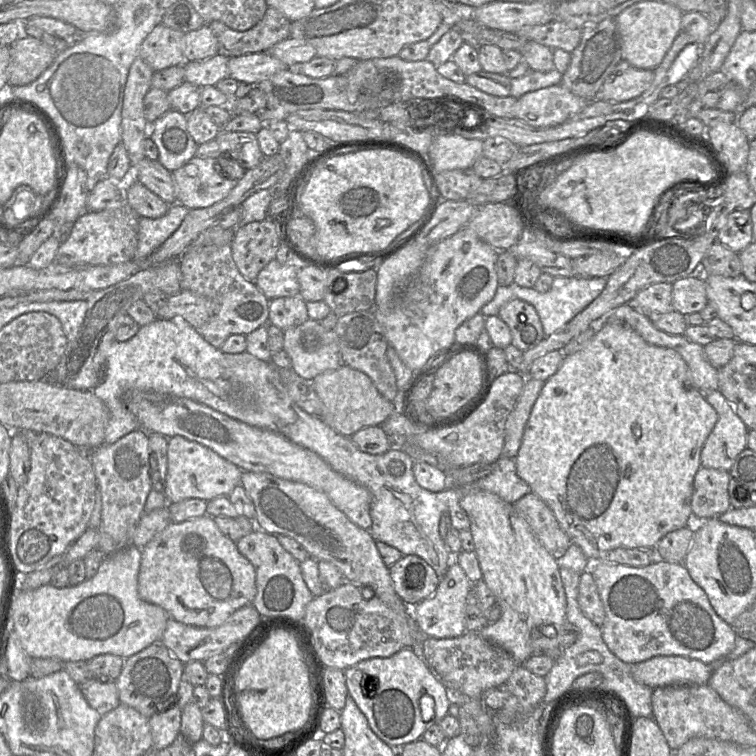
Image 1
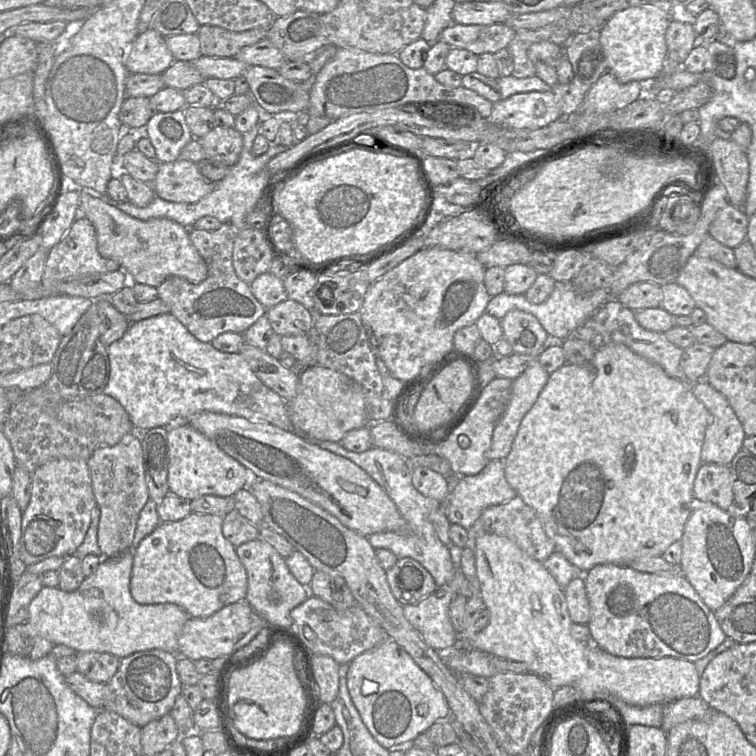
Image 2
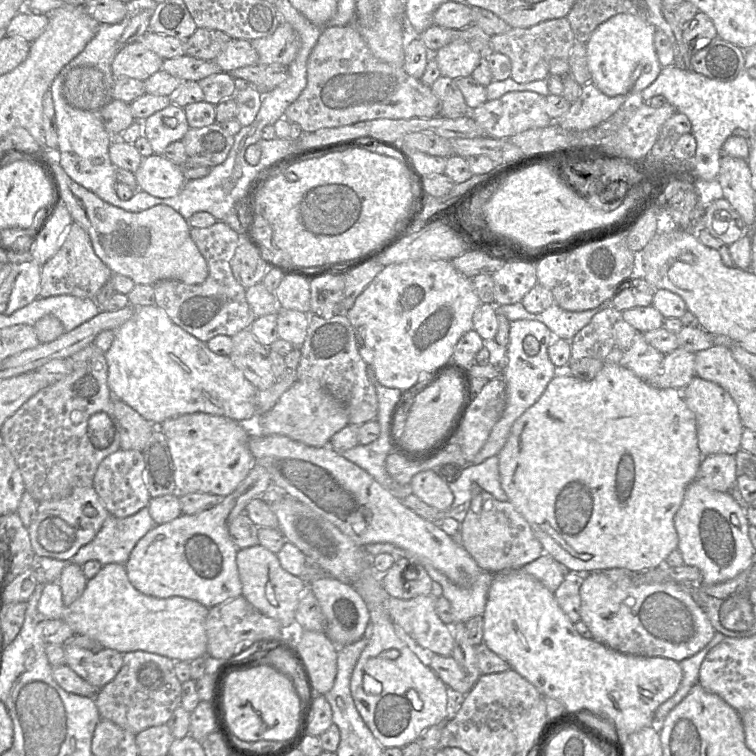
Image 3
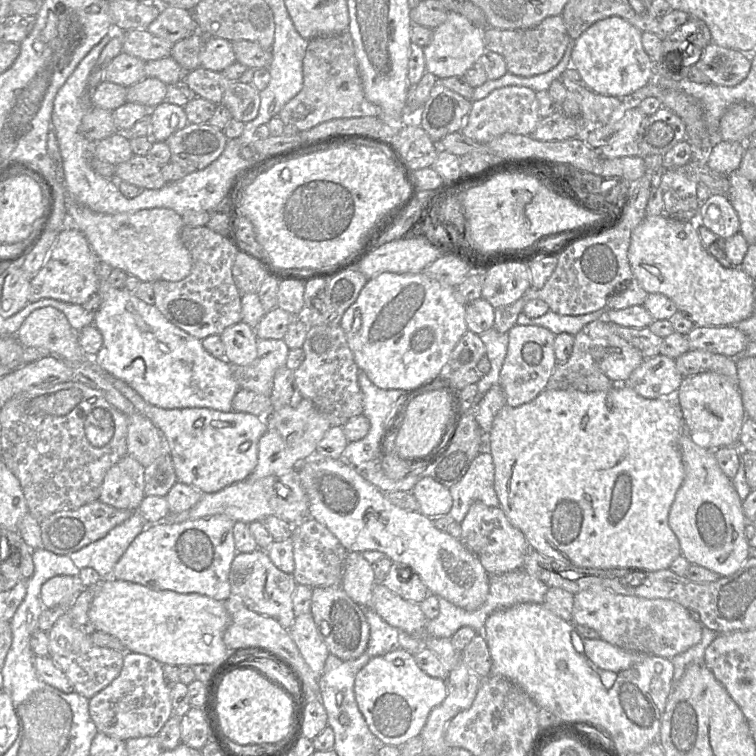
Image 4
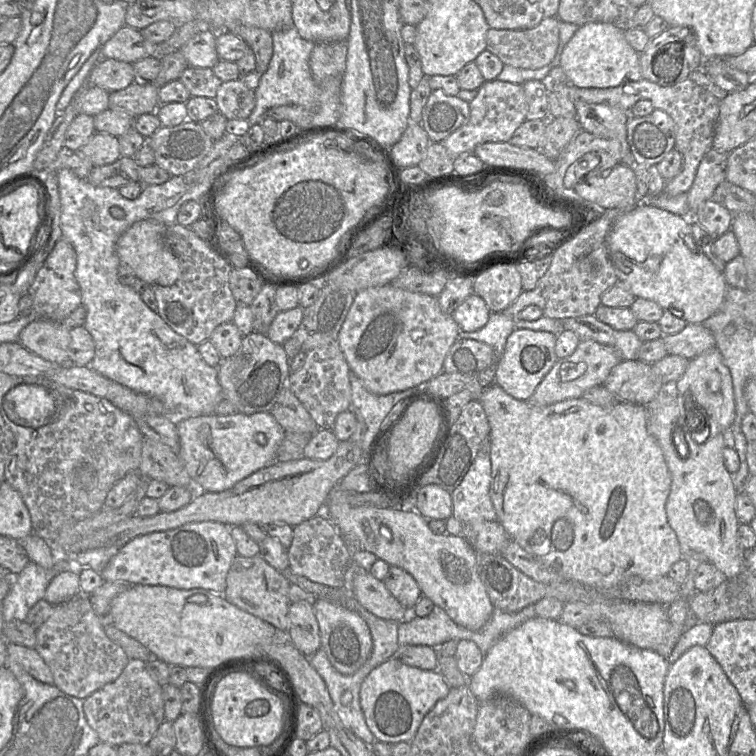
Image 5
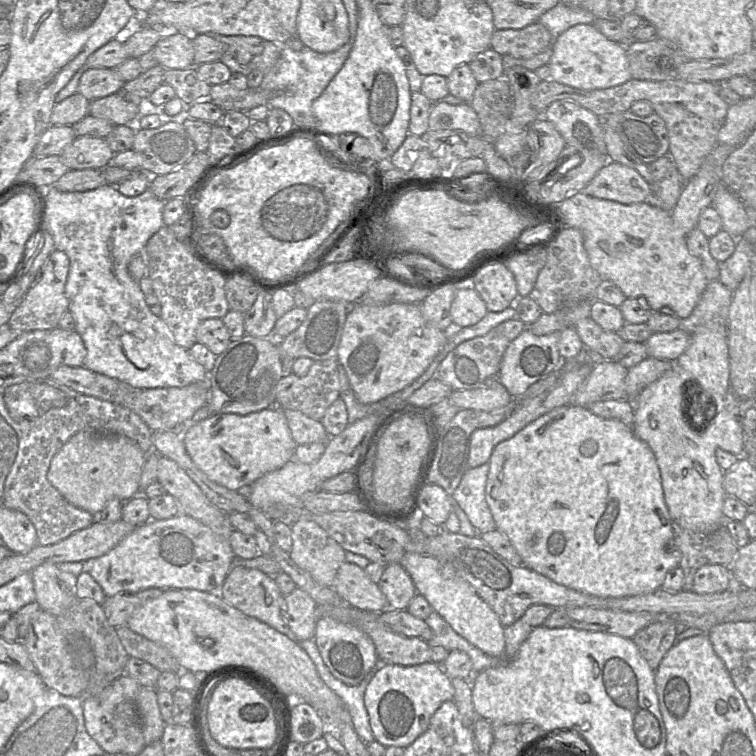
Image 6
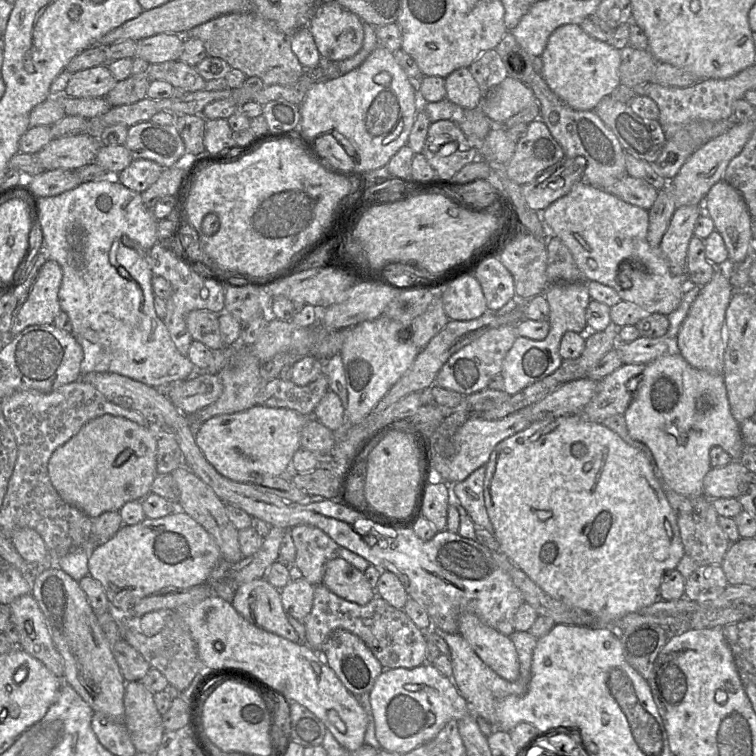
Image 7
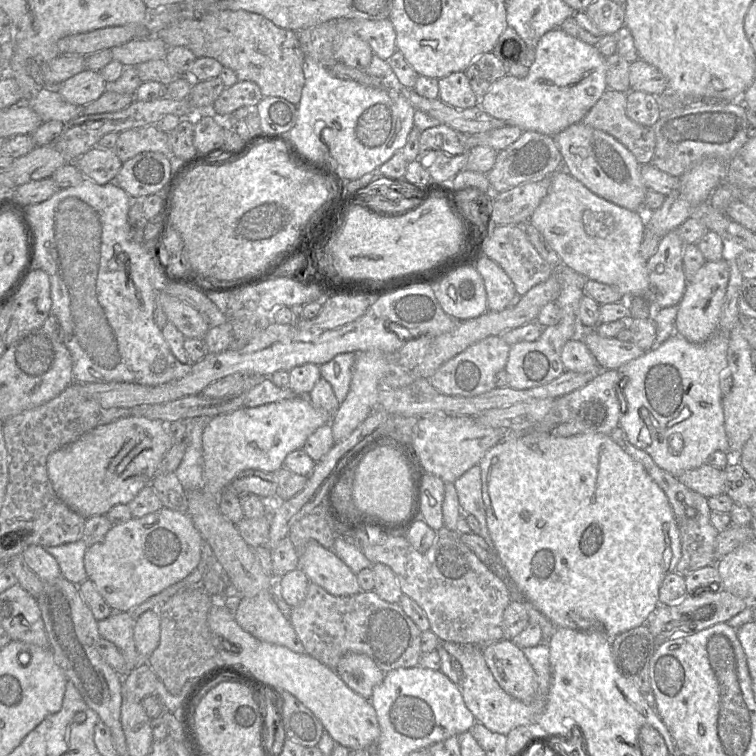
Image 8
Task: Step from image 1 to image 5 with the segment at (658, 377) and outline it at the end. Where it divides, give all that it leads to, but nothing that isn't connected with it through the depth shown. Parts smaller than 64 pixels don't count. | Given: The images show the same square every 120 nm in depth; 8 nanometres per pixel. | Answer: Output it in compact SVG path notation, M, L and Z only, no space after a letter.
M491 384L478 398L489 425L490 497L511 539L565 580L608 590L632 576L644 581L668 574L684 551L666 514L671 475L663 452L648 431L646 405L595 405L583 397L535 406Z

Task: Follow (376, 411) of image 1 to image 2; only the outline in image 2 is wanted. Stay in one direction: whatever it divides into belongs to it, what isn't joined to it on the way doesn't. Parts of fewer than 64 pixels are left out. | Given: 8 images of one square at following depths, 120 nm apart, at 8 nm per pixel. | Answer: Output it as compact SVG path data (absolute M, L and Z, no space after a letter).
M314 365L303 370L299 375L297 394L287 403L293 427L308 440L340 442L350 430L370 424L361 386L343 373L324 366Z

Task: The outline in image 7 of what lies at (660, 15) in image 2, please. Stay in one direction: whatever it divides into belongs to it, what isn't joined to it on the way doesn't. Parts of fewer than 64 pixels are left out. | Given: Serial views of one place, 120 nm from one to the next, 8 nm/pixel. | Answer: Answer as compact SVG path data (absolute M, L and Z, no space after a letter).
M580 25L559 26L549 37L540 56L543 67L540 75L566 105L577 111L591 111L620 85L620 50L607 42L585 33Z

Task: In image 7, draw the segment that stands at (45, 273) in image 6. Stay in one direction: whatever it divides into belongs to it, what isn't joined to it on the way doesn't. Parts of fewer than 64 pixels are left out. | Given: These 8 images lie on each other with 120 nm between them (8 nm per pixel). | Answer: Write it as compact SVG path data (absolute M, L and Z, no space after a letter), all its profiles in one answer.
M47 260L43 264L27 300L14 318L9 337L14 337L29 326L54 322L62 311L58 298L62 278L62 268L58 262Z

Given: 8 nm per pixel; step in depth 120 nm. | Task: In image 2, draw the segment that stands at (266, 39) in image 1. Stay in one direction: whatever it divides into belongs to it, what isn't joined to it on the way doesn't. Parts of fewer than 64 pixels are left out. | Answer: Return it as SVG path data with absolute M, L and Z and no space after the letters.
M201 25L197 34L201 52L209 57L234 57L243 47L250 46L266 38L268 28L255 28L233 32L213 25Z

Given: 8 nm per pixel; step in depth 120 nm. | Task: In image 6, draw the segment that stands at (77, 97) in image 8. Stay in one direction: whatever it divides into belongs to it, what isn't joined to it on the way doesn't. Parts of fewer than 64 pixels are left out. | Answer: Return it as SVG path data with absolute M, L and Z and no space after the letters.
M90 68L80 78L77 93L90 102L120 93L126 82L113 68Z

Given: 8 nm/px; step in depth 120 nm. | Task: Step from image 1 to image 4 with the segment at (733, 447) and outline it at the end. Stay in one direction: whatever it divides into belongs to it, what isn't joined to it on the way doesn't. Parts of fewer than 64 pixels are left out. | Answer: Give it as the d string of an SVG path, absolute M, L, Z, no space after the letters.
M701 372L684 377L673 397L681 408L684 423L690 434L705 433L707 435L708 449L738 444L742 424L747 414L737 383L716 372Z

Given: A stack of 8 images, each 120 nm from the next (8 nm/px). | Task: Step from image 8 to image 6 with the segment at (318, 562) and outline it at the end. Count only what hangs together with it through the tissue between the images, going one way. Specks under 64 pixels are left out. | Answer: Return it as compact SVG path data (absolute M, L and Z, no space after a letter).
M345 561L337 571L332 587L352 607L372 612L390 609L377 583L359 566Z

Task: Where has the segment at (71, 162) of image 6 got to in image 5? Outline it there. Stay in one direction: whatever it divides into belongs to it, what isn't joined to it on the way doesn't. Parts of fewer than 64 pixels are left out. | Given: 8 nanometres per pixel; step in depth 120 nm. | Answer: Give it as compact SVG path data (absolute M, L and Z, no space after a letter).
M96 132L79 153L94 166L112 164L121 158L119 139L108 133Z

